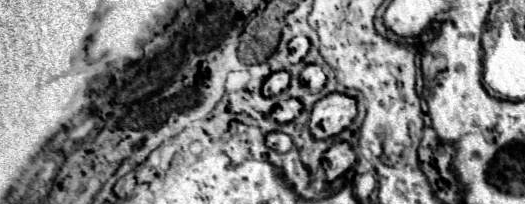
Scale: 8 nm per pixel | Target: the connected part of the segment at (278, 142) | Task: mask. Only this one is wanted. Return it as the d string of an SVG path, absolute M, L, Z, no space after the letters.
M272 132L265 138L266 145L278 152L285 153L293 147L292 139L285 133Z

